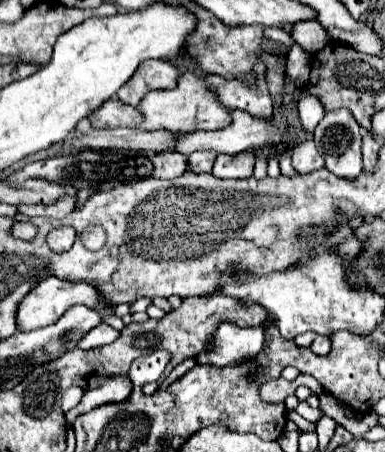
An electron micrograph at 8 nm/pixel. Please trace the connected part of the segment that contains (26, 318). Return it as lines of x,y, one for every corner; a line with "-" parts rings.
49,276
45,280
41,280
19,304
17,308
17,326
21,326
21,330
37,330
49,324
55,324
65,310
69,310
75,304
85,304
93,310
97,310
103,316
111,316
113,314
113,306
107,302
107,298
89,282
71,282
71,280
61,280
57,276

